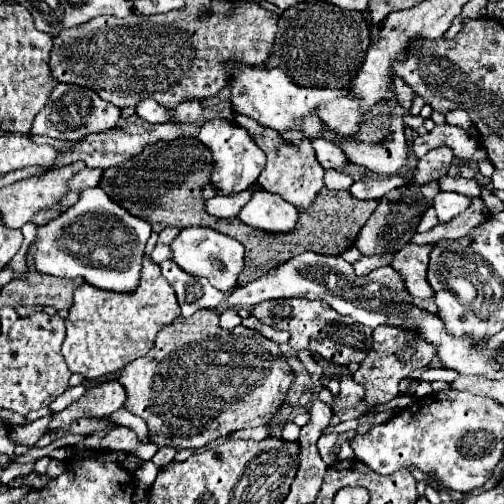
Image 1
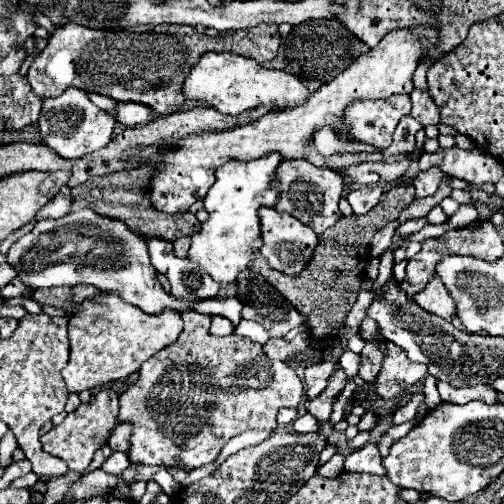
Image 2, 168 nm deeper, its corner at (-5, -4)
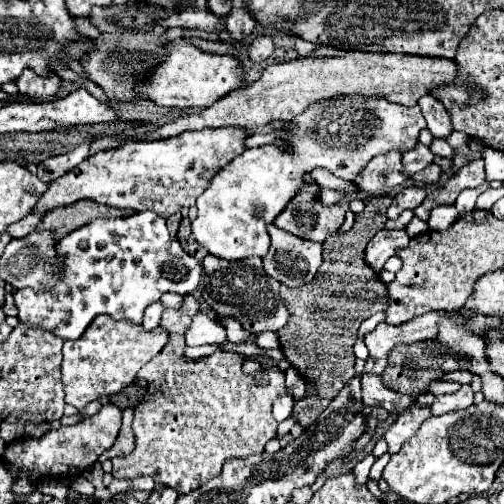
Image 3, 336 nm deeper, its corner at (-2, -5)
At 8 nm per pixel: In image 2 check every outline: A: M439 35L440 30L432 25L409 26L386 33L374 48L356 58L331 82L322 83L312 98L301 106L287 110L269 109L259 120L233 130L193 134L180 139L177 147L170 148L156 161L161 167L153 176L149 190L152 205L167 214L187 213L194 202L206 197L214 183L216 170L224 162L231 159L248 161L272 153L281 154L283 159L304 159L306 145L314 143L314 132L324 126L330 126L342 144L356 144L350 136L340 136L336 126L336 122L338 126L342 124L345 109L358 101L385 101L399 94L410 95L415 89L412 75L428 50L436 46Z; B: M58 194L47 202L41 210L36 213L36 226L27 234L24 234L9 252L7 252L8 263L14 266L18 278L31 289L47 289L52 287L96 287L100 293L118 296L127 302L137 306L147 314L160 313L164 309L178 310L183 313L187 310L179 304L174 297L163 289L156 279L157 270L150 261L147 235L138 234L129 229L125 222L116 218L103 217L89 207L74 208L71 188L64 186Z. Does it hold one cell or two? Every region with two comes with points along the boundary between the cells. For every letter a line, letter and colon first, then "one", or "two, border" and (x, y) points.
A: one
B: two, border (74, 209), (60, 217), (47, 217), (38, 221)

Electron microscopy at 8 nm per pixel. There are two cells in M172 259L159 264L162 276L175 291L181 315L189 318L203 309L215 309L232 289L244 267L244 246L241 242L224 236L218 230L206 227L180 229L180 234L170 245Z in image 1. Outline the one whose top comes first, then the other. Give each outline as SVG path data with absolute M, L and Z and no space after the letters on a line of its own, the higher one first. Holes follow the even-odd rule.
M190 227L180 229L170 248L176 265L191 275L207 278L217 290L228 294L238 286L237 279L244 267L244 246L241 242L224 236L218 230Z
M172 259L161 262L159 268L162 276L175 291L182 317L189 318L203 309L215 309L225 301L226 293L217 290L207 278L182 270Z

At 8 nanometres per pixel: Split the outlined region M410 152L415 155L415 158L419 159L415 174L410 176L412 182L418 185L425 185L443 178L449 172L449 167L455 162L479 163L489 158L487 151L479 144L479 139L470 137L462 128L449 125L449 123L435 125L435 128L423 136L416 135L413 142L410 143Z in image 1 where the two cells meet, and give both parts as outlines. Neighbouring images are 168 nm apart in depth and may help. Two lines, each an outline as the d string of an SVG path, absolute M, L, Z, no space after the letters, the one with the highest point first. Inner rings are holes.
M444 123L435 125L428 134L416 135L410 143L410 152L422 159L430 150L447 147L454 154L455 162L483 162L489 158L479 139L470 137L462 128Z
M447 147L430 150L425 157L419 159L415 174L410 176L412 182L418 185L438 181L448 172L449 167L455 164L454 154Z

